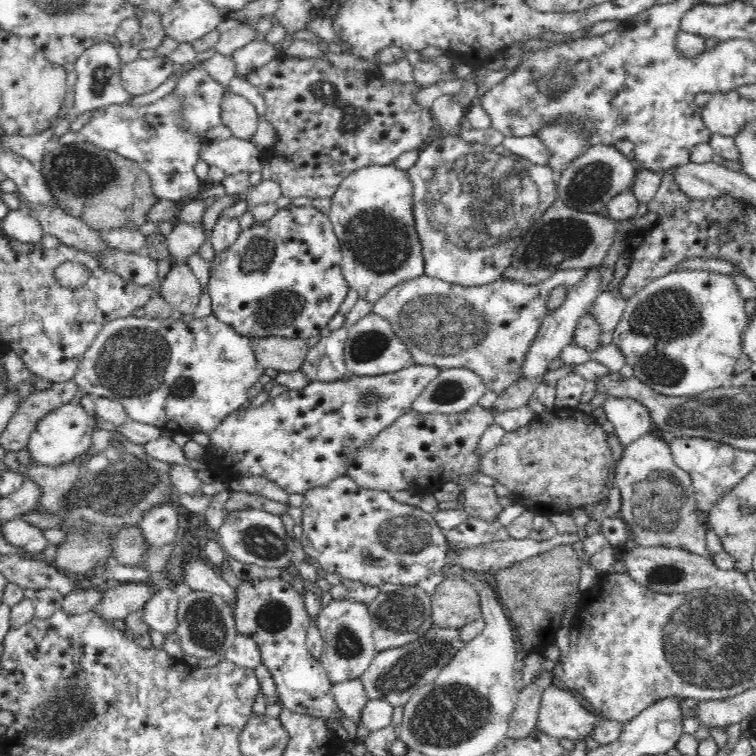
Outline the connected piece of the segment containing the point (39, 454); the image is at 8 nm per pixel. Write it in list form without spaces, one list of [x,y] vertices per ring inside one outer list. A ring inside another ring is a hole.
[[[81,403],[64,404],[64,406],[50,410],[36,424],[26,448],[30,453],[31,461],[36,464],[46,464],[47,466],[68,464],[74,458],[78,458],[90,450],[92,434],[96,429],[96,419],[88,414]]]

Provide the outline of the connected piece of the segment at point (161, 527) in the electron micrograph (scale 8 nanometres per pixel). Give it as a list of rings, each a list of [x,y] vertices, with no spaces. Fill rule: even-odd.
[[[156,504],[145,512],[144,518],[140,520],[144,538],[150,547],[157,550],[175,542],[178,536],[178,514],[181,509],[173,504]]]

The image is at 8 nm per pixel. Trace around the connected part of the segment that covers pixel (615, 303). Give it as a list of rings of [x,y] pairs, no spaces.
[[[602,290],[592,305],[592,315],[596,317],[596,321],[600,323],[602,332],[614,332],[622,314],[624,314],[624,308],[626,308],[626,302],[628,299],[618,295],[612,295],[609,290]]]

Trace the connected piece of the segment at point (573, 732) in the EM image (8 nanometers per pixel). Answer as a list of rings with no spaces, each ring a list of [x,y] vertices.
[[[558,682],[546,688],[540,702],[536,729],[548,736],[578,740],[592,735],[602,717],[582,706],[582,700]]]

